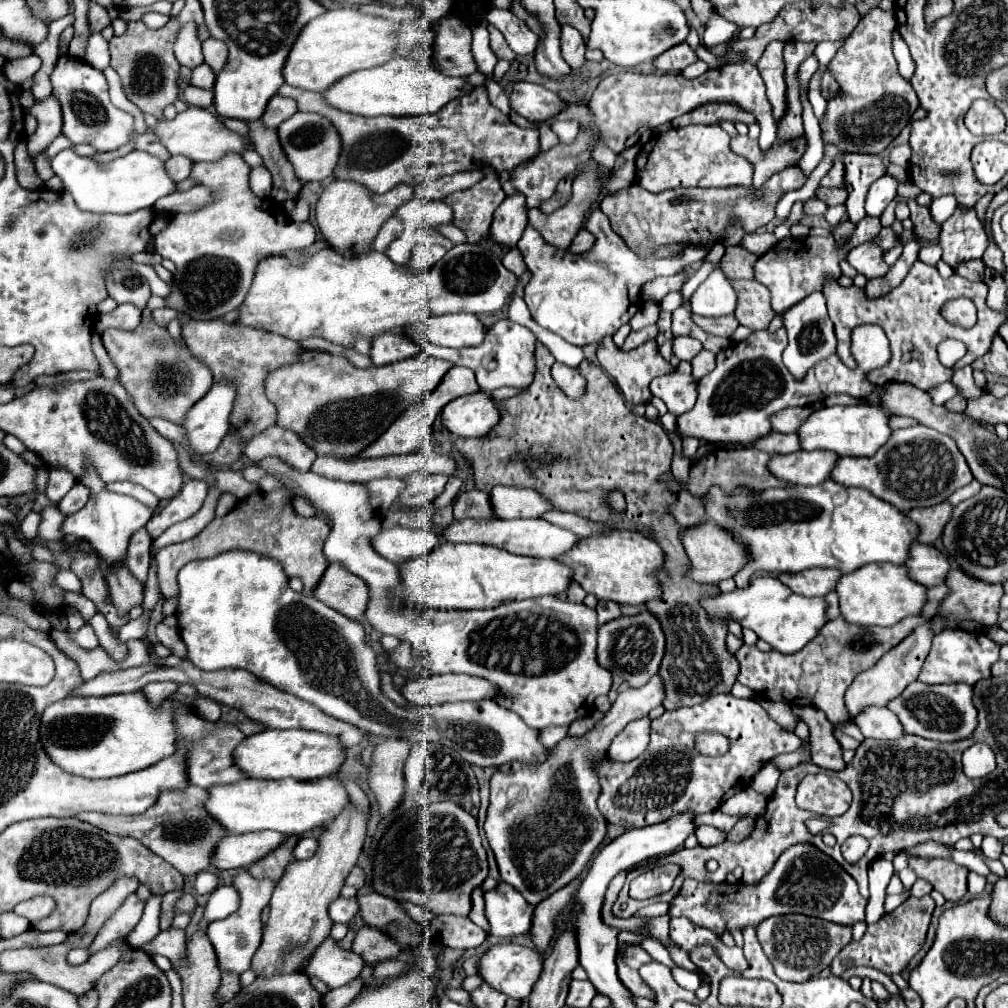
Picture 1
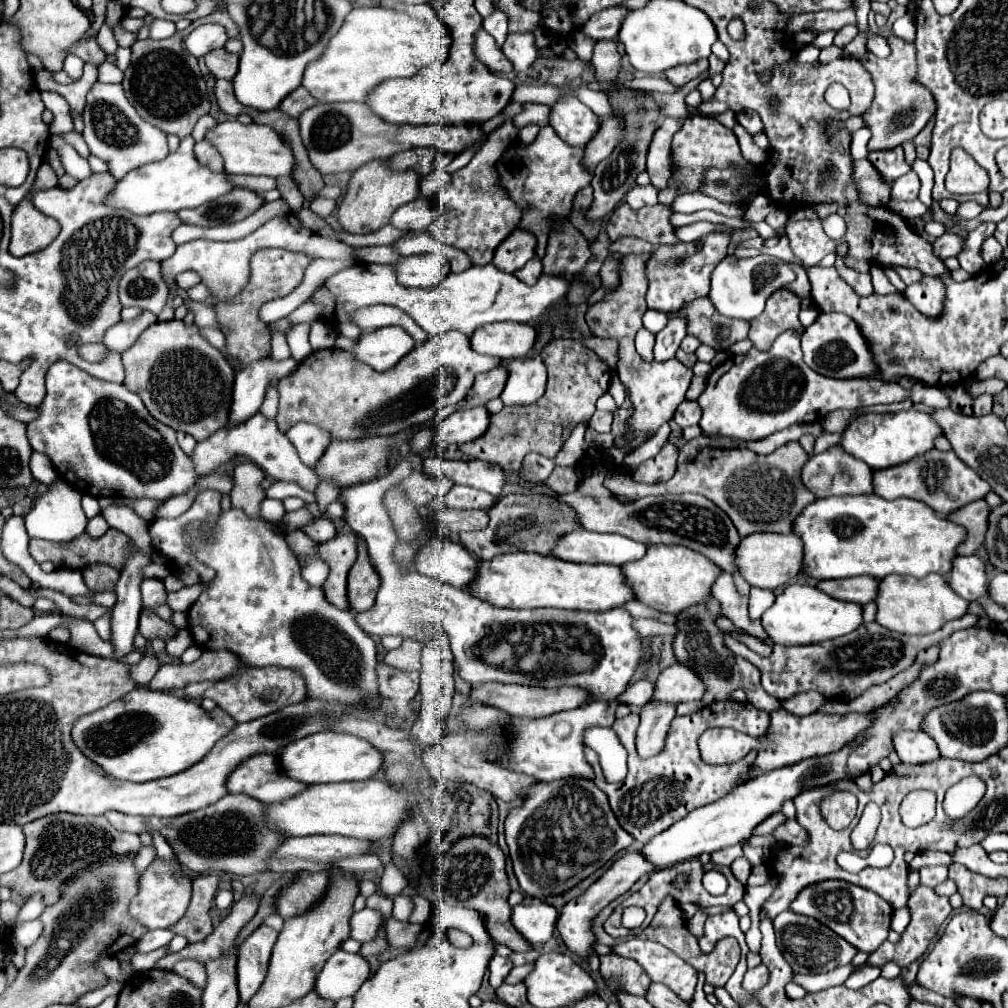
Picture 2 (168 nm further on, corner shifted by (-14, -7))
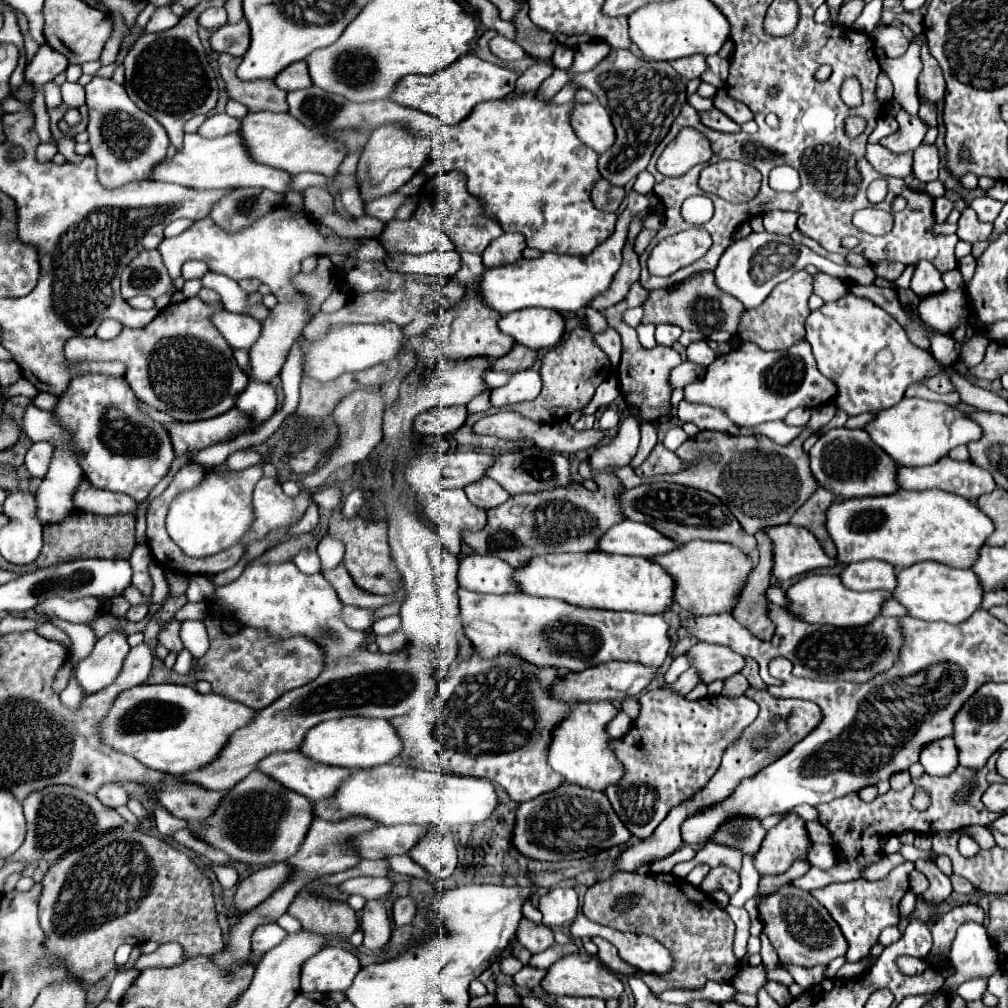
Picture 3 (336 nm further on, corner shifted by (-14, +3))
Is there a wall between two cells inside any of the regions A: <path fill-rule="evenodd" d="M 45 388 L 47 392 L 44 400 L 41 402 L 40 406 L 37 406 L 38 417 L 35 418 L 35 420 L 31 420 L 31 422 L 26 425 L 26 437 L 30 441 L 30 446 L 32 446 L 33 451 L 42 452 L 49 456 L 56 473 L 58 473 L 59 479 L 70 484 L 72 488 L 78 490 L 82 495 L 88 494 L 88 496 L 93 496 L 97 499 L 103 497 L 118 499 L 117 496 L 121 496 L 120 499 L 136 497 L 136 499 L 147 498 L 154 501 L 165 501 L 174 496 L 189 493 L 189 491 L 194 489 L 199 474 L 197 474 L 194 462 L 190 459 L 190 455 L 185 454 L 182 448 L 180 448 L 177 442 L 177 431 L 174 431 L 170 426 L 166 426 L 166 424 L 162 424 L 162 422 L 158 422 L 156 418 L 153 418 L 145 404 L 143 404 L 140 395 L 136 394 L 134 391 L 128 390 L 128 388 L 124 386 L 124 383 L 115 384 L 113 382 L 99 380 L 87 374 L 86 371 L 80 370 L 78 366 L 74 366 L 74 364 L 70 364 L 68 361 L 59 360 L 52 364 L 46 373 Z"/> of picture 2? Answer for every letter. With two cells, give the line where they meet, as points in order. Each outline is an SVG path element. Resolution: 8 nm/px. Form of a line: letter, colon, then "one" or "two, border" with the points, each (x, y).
A: one

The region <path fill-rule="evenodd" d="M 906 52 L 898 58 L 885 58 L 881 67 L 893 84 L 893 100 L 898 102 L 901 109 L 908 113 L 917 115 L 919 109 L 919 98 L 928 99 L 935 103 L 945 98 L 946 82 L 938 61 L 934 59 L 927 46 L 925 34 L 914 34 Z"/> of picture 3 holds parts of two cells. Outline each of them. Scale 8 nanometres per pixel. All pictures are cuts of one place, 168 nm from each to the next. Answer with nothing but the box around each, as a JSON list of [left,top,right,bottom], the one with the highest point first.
[[881,34,927,115],[918,43,946,103]]

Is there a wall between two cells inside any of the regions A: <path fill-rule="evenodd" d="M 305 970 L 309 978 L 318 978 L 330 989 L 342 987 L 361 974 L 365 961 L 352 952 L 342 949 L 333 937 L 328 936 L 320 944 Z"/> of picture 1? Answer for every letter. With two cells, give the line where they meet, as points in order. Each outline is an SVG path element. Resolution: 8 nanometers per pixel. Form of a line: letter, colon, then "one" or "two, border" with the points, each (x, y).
A: one

